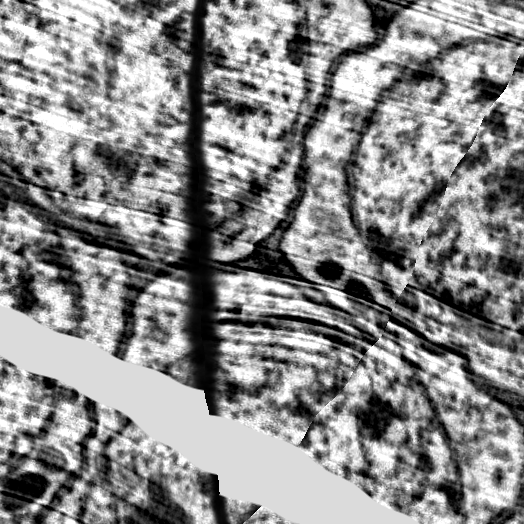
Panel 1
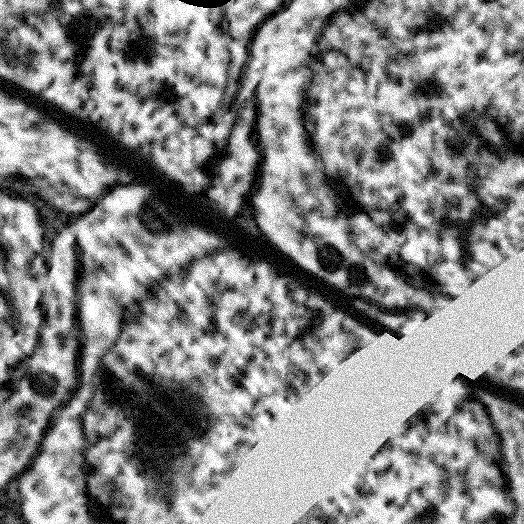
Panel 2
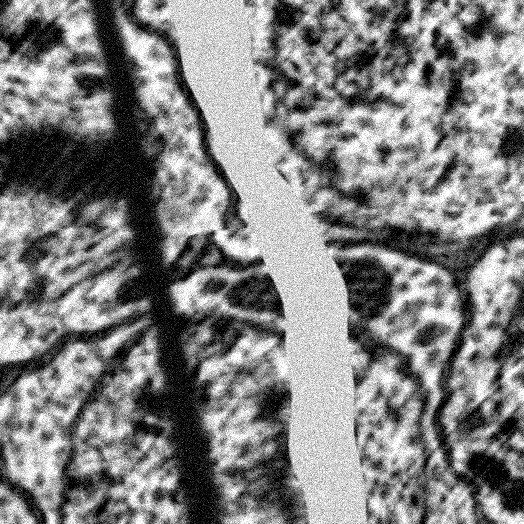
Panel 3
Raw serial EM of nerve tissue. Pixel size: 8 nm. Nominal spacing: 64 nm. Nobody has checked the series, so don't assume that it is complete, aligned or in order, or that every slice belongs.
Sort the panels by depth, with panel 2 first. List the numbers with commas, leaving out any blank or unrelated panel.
2, 1, 3

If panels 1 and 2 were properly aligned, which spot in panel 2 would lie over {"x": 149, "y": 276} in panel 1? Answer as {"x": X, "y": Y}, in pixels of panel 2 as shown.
{"x": 59, "y": 225}

